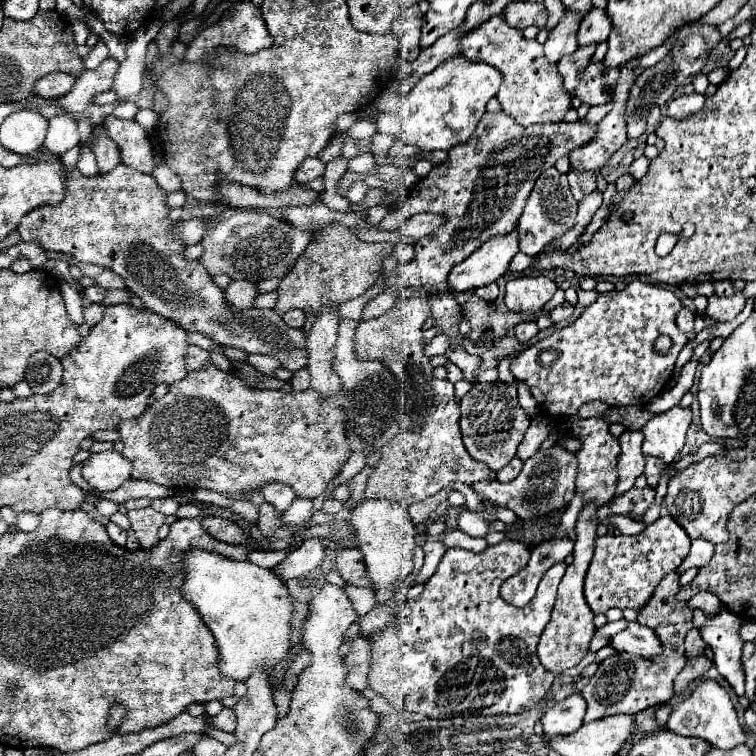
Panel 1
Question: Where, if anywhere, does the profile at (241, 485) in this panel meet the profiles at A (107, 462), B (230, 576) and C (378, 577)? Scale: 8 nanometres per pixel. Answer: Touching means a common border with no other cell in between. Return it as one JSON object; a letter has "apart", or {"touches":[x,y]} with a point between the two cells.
{"A":{"touches":[129,463]},"B":"apart","C":"apart"}

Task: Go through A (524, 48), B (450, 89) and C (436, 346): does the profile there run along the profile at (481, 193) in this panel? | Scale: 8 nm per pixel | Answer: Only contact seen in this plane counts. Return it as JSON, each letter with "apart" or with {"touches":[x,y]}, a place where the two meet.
{"A":{"touches":[529,124]},"B":{"touches":[471,134]},"C":{"touches":[447,339]}}

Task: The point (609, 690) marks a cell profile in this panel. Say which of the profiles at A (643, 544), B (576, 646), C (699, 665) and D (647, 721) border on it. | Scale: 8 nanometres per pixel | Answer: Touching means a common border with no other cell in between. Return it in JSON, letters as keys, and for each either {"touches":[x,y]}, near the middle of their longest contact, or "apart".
{"A":{"touches":[655,588]},"B":"apart","C":{"touches":[677,674]},"D":{"touches":[644,709]}}

